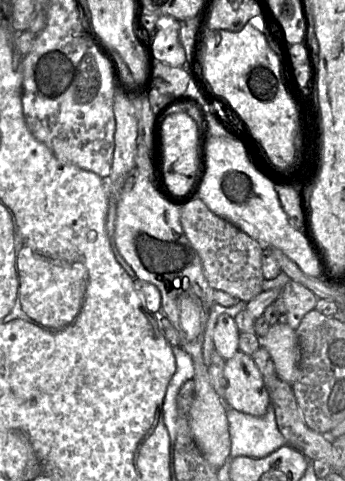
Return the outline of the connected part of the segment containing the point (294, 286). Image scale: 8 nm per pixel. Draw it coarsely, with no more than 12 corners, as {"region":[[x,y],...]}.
{"region":[[290,280],[280,297],[286,322],[296,329],[317,296]]}

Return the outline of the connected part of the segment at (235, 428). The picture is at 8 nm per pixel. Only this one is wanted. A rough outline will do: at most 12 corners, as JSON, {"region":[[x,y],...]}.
{"region":[[227,408],[230,456],[263,458],[287,444],[274,408]]}

